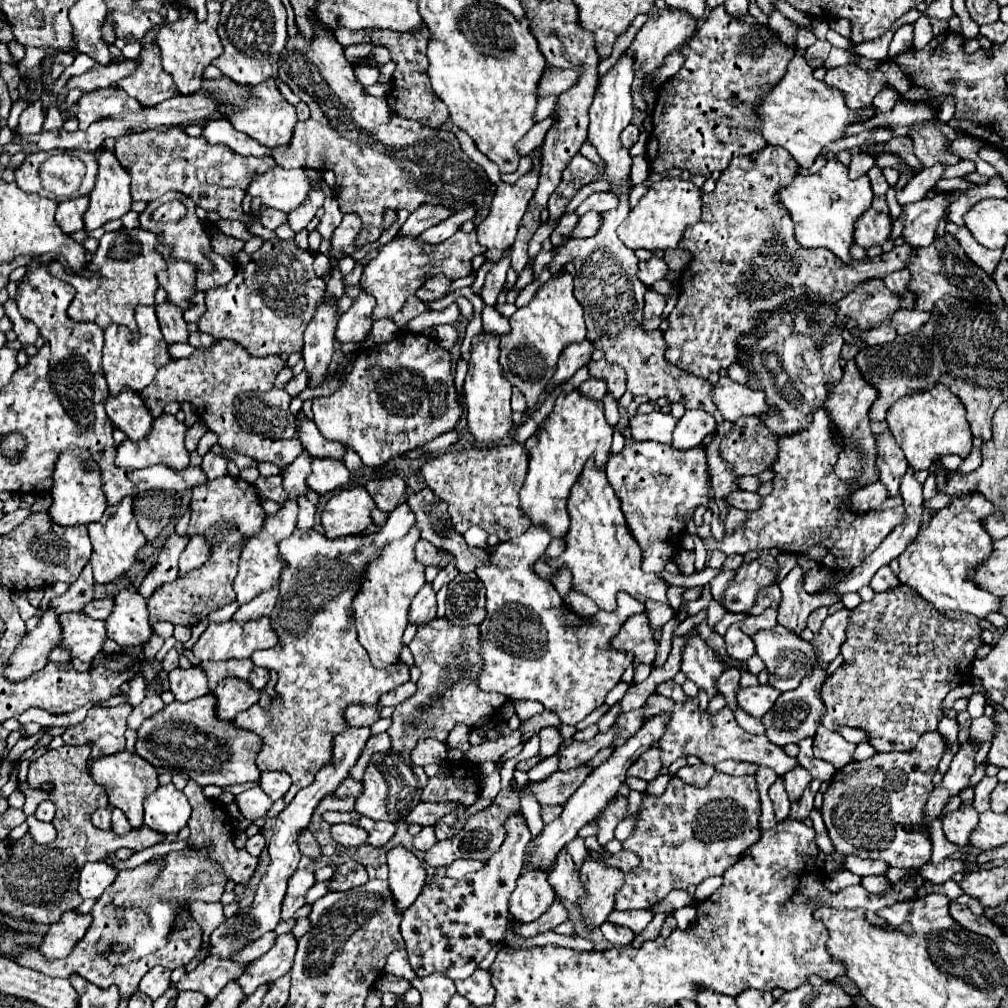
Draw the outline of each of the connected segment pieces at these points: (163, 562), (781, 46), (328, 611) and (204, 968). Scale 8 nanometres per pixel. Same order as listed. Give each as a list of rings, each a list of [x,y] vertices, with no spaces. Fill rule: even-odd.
[[[173,529],[165,541],[165,545],[161,547],[161,553],[157,555],[155,565],[151,567],[151,571],[145,575],[145,579],[139,585],[139,593],[147,599],[149,595],[153,595],[153,591],[157,587],[161,587],[163,583],[171,583],[173,579],[177,579],[179,573],[179,555],[181,551],[187,547],[189,543],[189,535],[177,535],[177,531]]]
[[[715,7],[709,9],[707,17],[701,21],[701,27],[695,31],[689,43],[685,43],[679,51],[685,57],[685,63],[669,81],[665,81],[657,89],[657,99],[651,115],[653,131],[647,141],[647,157],[651,163],[651,171],[665,173],[677,167],[677,169],[687,169],[689,173],[707,175],[713,171],[723,171],[733,157],[761,151],[767,143],[765,139],[761,139],[761,135],[755,133],[753,111],[757,107],[757,99],[761,99],[761,95],[767,95],[773,83],[781,79],[781,73],[795,55],[795,45],[783,43],[777,37],[777,33],[769,29],[769,25],[755,21],[755,17],[751,15],[733,17],[725,11],[725,7]],[[751,49],[761,51],[761,55],[753,57],[751,53],[745,53]]]
[[[407,503],[397,507],[385,523],[385,527],[369,537],[345,537],[345,539],[327,539],[325,535],[313,531],[313,529],[295,529],[291,537],[283,539],[279,543],[279,555],[285,561],[285,569],[281,571],[281,595],[277,599],[277,607],[273,609],[275,617],[275,629],[279,635],[277,647],[253,651],[251,661],[255,665],[275,669],[279,673],[279,681],[275,685],[277,697],[271,699],[269,709],[263,709],[259,703],[251,705],[247,711],[237,715],[233,719],[233,725],[237,729],[253,731],[257,737],[261,737],[263,747],[255,759],[259,769],[271,769],[271,771],[287,771],[293,779],[291,789],[285,793],[285,805],[309,783],[313,783],[315,773],[321,765],[329,763],[329,755],[333,751],[333,735],[337,731],[343,731],[345,719],[343,711],[349,703],[377,703],[383,693],[403,685],[409,681],[409,667],[398,661],[387,669],[377,669],[371,665],[367,651],[357,641],[357,631],[351,621],[351,601],[353,595],[357,595],[357,589],[361,585],[361,573],[365,571],[367,563],[375,559],[387,541],[401,539],[411,527],[415,525],[415,515],[409,509]]]
[[[207,955],[197,965],[195,971],[185,973],[181,977],[181,981],[177,983],[177,989],[179,991],[195,989],[195,991],[203,993],[209,1001],[213,1001],[229,981],[233,981],[237,975],[241,975],[243,969],[245,969],[245,965],[241,965],[241,963],[221,959],[219,955]]]

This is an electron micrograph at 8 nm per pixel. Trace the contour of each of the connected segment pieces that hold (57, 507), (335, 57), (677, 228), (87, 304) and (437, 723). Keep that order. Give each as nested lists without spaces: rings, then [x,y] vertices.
[[[67,449],[59,455],[53,471],[53,487],[51,487],[51,507],[49,515],[59,525],[89,525],[99,521],[107,509],[105,493],[101,491],[101,473],[95,461],[87,459],[79,449]]]
[[[315,23],[315,31],[311,39],[305,39],[297,33],[295,39],[287,39],[285,49],[281,51],[277,79],[303,101],[311,109],[311,117],[307,121],[299,121],[293,127],[293,137],[285,147],[273,149],[273,159],[283,169],[295,167],[313,167],[319,171],[331,169],[337,175],[335,195],[339,201],[341,213],[355,213],[361,219],[361,231],[353,245],[361,249],[367,243],[375,243],[383,233],[383,215],[387,209],[399,211],[415,211],[423,203],[445,205],[451,209],[461,209],[465,203],[475,203],[477,209],[483,205],[483,193],[489,187],[487,173],[461,151],[457,137],[445,129],[429,129],[417,127],[417,123],[401,123],[401,119],[393,119],[389,115],[389,107],[385,107],[383,97],[371,97],[363,93],[363,87],[357,83],[353,75],[353,67],[347,63],[343,55],[343,47],[335,41],[333,31],[321,23]]]
[[[663,177],[661,181],[651,183],[649,191],[639,199],[639,203],[631,209],[629,217],[617,229],[619,239],[629,249],[675,249],[687,225],[697,223],[701,217],[701,189],[691,181],[681,177]]]
[[[121,229],[105,233],[99,239],[97,251],[91,255],[89,271],[91,277],[71,275],[67,281],[75,287],[75,297],[69,305],[69,317],[75,321],[93,321],[101,329],[111,323],[125,325],[137,339],[137,323],[133,311],[137,305],[153,305],[157,283],[157,271],[165,271],[165,261],[155,251],[155,233],[145,229]]]
[[[433,619],[429,625],[417,629],[409,649],[421,669],[421,679],[417,681],[415,695],[397,705],[393,711],[389,735],[395,751],[411,751],[419,739],[427,737],[445,741],[455,723],[481,723],[483,719],[495,715],[495,711],[505,703],[503,695],[483,693],[477,683],[473,683],[473,679],[481,673],[477,635],[477,627],[455,627],[449,625],[447,619]]]

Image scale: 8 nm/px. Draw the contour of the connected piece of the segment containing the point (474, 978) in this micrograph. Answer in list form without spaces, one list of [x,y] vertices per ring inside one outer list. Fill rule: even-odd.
[[[477,969],[469,979],[455,981],[457,993],[463,995],[473,1007],[481,1007],[493,1003],[495,991],[491,987],[491,973],[485,969]]]

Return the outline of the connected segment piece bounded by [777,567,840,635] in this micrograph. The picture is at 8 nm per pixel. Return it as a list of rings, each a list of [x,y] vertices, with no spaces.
[[[795,567],[793,571],[789,571],[789,575],[779,583],[779,589],[783,597],[779,603],[777,623],[783,625],[785,629],[791,629],[797,635],[801,635],[801,631],[805,629],[805,619],[809,617],[811,611],[823,605],[829,607],[840,601],[840,597],[835,594],[805,593],[801,567]]]

